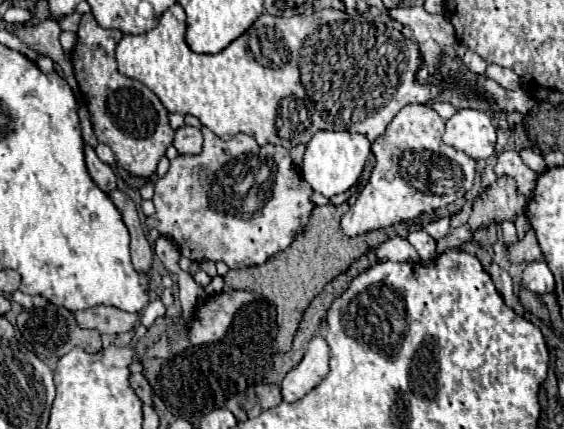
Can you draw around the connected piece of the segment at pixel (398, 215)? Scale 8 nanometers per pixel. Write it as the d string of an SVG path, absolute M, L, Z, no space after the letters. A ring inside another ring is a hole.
M406 105L404 109L398 111L398 115L386 127L386 133L380 135L380 139L376 139L372 143L372 153L376 155L376 165L370 175L370 181L360 191L356 203L342 217L342 229L348 237L356 237L366 231L374 231L374 229L382 229L382 227L390 227L390 225L396 225L402 221L416 219L422 213L430 213L438 207L454 203L456 199L464 197L466 191L472 189L474 175L476 175L476 161L472 157L468 157L466 153L444 145L442 133L444 133L444 119L432 107ZM410 149L414 149L414 151L428 149L428 151L448 159L450 169L434 171L438 177L436 175L432 177L432 173L430 173L424 177L424 181L410 183L408 179L404 179L400 175L400 157L404 151L410 151Z

